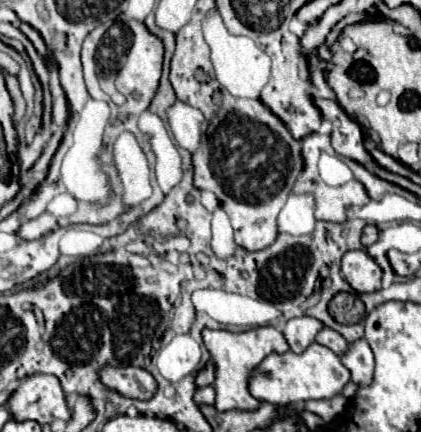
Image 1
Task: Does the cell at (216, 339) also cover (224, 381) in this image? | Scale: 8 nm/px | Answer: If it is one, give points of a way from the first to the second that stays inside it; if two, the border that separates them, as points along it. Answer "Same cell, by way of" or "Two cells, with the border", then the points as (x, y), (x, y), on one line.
Same cell, by way of (220, 360)

